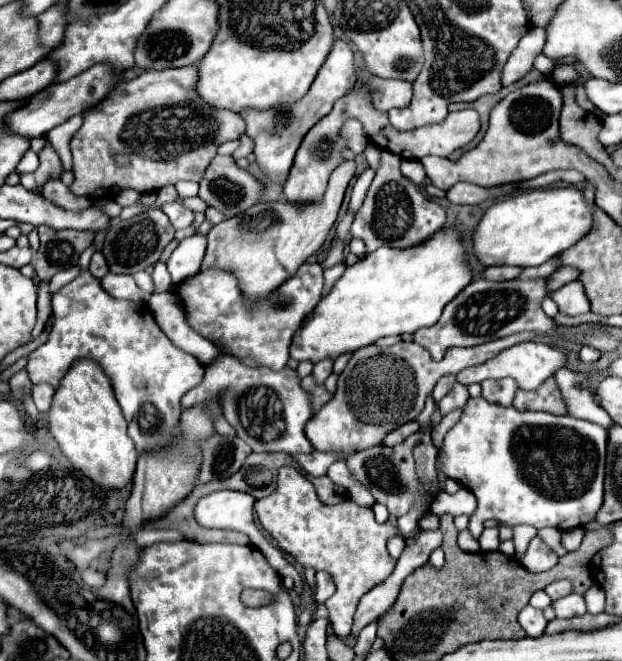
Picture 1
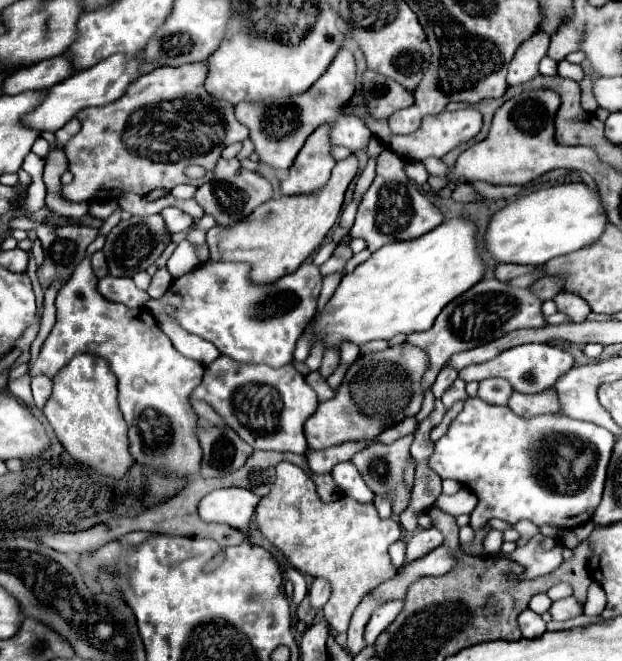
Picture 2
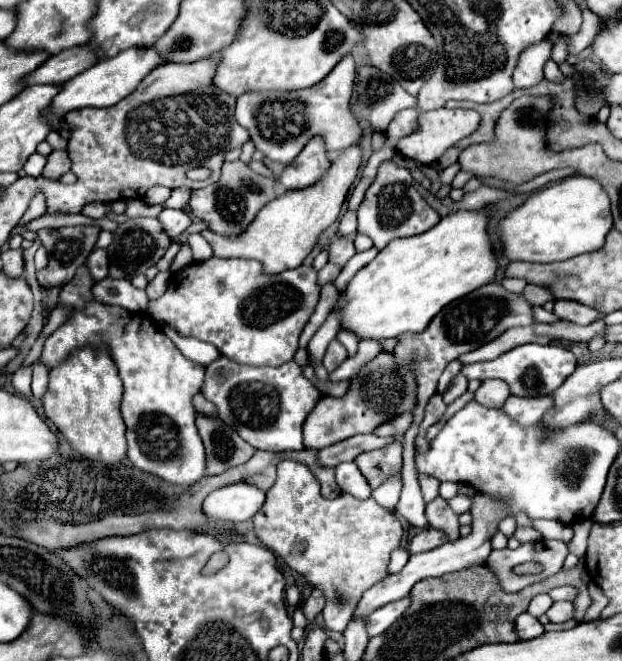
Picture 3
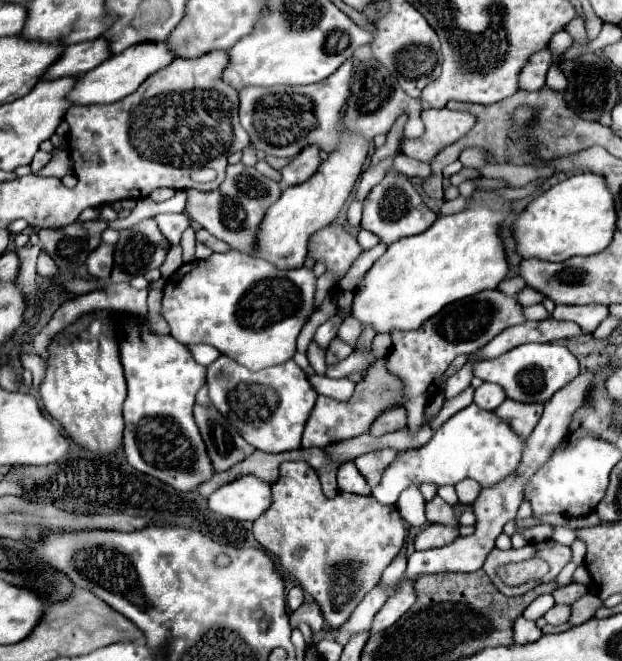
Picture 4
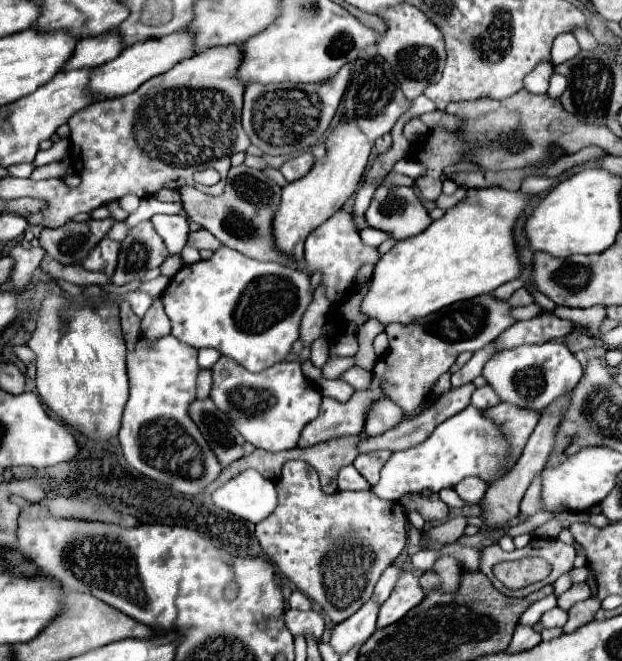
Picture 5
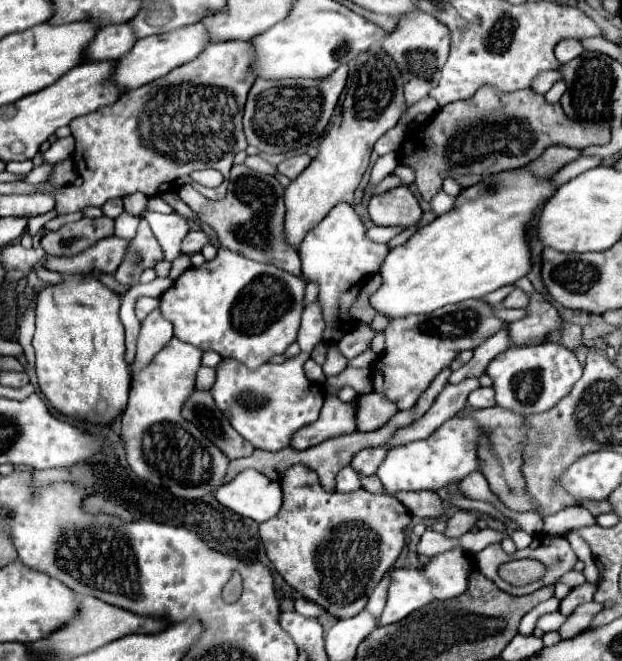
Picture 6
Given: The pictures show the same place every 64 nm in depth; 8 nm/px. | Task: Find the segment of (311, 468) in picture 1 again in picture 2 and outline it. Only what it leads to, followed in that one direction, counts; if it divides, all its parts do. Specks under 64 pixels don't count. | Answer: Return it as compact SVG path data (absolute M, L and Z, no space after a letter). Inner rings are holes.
M362 440L362 442L346 442L346 444L340 444L340 446L332 446L328 450L310 450L306 454L308 464L316 474L324 474L324 472L330 472L332 466L336 466L338 462L350 460L356 452L368 448L370 444L374 444L374 442Z

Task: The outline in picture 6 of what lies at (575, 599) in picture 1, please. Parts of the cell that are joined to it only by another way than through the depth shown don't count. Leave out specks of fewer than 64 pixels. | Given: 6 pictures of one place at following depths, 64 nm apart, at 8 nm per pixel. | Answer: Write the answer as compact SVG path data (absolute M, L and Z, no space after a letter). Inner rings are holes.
M552 612L552 614L544 614L538 618L536 622L536 628L540 628L542 632L552 632L552 630L558 630L562 624L564 624L564 616L560 612Z

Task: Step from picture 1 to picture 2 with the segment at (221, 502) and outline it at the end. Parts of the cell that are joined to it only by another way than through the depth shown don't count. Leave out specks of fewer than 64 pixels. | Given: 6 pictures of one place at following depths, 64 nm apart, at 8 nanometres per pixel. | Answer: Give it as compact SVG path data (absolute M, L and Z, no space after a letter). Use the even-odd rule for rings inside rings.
M246 488L214 490L200 502L200 518L204 522L224 522L232 528L244 530L260 502L260 496ZM288 570L288 578L292 580L294 587L293 596L291 598L292 602L294 604L300 604L308 591L306 578L304 578L300 572L296 572L296 570Z

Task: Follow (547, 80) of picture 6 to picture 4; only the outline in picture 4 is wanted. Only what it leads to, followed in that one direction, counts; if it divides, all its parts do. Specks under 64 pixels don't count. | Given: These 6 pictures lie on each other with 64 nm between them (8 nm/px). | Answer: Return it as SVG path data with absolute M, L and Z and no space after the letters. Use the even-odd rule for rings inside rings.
M542 50L538 54L532 56L532 60L528 62L528 66L522 70L520 74L520 88L524 90L540 90L546 84L546 72L552 64L552 58L548 56L548 50Z

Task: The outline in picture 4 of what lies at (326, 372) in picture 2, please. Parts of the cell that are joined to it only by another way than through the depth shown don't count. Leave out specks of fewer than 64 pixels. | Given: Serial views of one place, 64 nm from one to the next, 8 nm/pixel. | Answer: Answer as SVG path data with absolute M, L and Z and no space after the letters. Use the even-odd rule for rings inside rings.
M334 338L326 350L326 364L336 364L340 360L344 360L346 356L350 356L354 352L354 346L342 342L340 338Z

